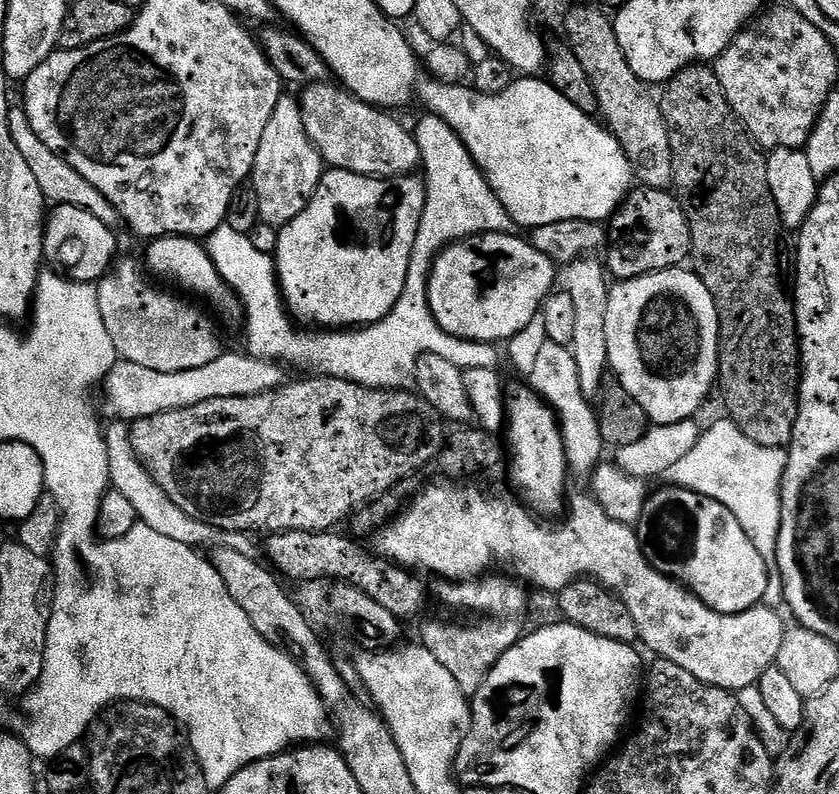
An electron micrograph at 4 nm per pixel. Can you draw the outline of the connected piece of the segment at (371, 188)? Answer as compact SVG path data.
M329 167L325 171L324 177L318 182L318 190L314 190L306 210L302 210L302 214L298 214L298 218L294 218L290 223L279 229L277 248L274 255L276 278L280 286L280 295L283 296L289 313L301 325L315 326L320 330L355 330L366 324L377 324L379 320L386 318L390 314L390 310L394 310L394 306L399 300L403 300L406 278L410 270L410 254L414 250L414 242L418 238L418 230L420 229L422 214L428 197L425 181L423 179L420 181L418 177L419 175L416 174L389 176L387 178L363 176L362 174L352 174L350 170Z

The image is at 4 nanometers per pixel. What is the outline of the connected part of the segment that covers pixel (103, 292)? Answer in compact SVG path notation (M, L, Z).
M122 260L96 286L99 314L117 357L163 373L182 373L216 361L222 347L211 320L200 309L148 284L134 261Z

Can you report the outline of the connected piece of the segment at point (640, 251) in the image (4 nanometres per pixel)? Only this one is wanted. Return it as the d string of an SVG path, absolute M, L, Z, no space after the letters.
M641 187L640 192L636 191L629 191L623 204L612 213L606 224L606 253L608 252L606 268L611 275L612 272L616 275L617 281L638 278L642 274L661 272L667 268L681 267L692 255L690 226L679 199L671 191L663 188Z

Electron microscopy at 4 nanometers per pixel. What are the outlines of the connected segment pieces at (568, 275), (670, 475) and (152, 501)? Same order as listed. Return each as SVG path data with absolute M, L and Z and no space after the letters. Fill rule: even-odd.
M595 255L583 256L573 264L563 265L562 291L570 294L574 302L574 330L572 331L572 357L578 368L578 382L584 395L592 398L601 391L604 377L609 371L608 347L606 346L606 306L608 305L609 281L604 281L606 268L596 261Z
M721 418L717 424L703 429L700 441L666 473L667 479L677 488L694 490L706 498L714 498L738 518L746 538L754 542L754 550L762 554L768 565L766 594L763 603L774 609L781 609L784 604L784 588L781 586L781 574L776 564L776 543L780 529L780 480L784 476L787 455L779 448L758 446L750 442L742 430L727 418Z
M112 422L112 425L107 425L104 441L109 454L111 487L133 503L139 523L150 526L150 530L158 530L158 534L164 535L165 538L174 538L174 542L182 542L191 548L199 549L200 544L208 544L211 540L217 540L215 543L221 548L233 548L247 556L253 555L254 549L252 549L251 542L248 541L251 539L245 533L221 532L220 529L212 528L206 522L190 518L186 514L186 510L182 510L178 506L174 506L174 502L170 502L166 490L162 490L162 486L158 486L158 482L154 482L151 474L144 469L144 463L134 454L130 443L130 428L127 423Z

